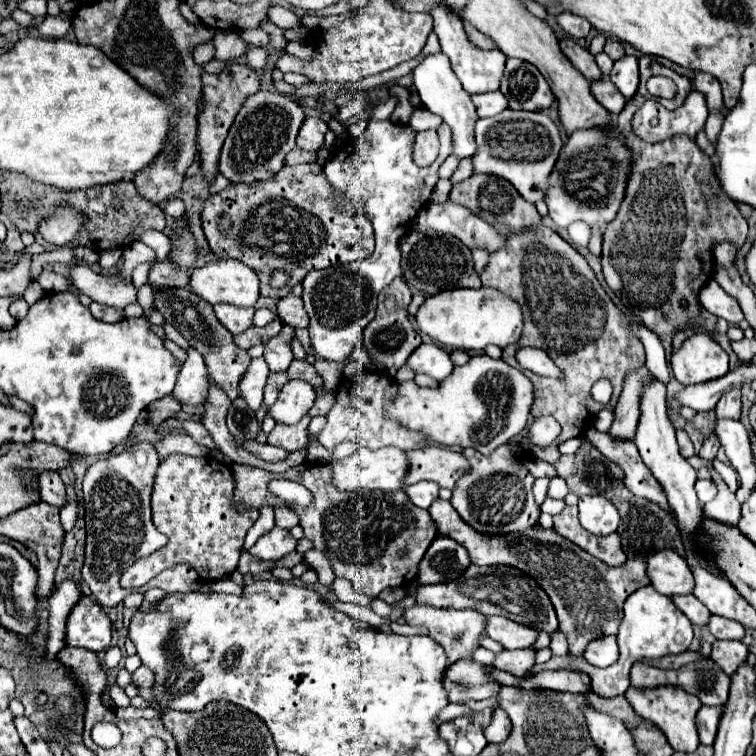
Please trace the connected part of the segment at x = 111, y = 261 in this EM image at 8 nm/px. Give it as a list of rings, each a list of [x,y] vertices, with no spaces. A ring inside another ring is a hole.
[[[114,247],[114,249],[106,249],[104,253],[100,253],[100,267],[114,267],[118,263],[122,255],[122,249],[120,247]]]

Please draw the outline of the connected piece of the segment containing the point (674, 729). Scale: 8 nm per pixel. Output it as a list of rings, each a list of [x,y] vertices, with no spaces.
[[[662,685],[662,687],[654,687],[654,689],[636,689],[636,687],[628,687],[628,691],[624,693],[624,697],[628,699],[628,703],[632,705],[632,709],[646,721],[652,721],[668,739],[670,747],[674,751],[684,751],[684,753],[692,753],[698,747],[698,733],[696,733],[696,723],[694,717],[698,713],[698,709],[702,707],[700,699],[696,695],[686,693],[680,687],[674,685]]]

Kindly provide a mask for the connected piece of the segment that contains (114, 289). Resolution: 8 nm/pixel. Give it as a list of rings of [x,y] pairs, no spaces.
[[[84,263],[70,265],[68,281],[76,291],[88,295],[92,301],[114,309],[124,309],[136,301],[134,285],[124,283],[118,275],[100,275]]]

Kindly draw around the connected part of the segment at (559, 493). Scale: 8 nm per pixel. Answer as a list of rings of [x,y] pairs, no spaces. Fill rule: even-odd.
[[[554,477],[554,479],[550,479],[548,496],[554,497],[554,499],[564,499],[566,493],[568,493],[568,487],[566,487],[566,481],[564,481],[562,477]]]

